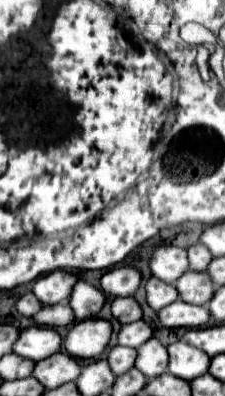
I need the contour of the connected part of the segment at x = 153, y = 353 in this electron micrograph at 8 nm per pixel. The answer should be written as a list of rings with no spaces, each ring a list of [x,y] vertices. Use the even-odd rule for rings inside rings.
[[[151,338],[137,348],[135,368],[139,368],[147,378],[155,378],[167,370],[167,360],[167,348],[157,338]]]

